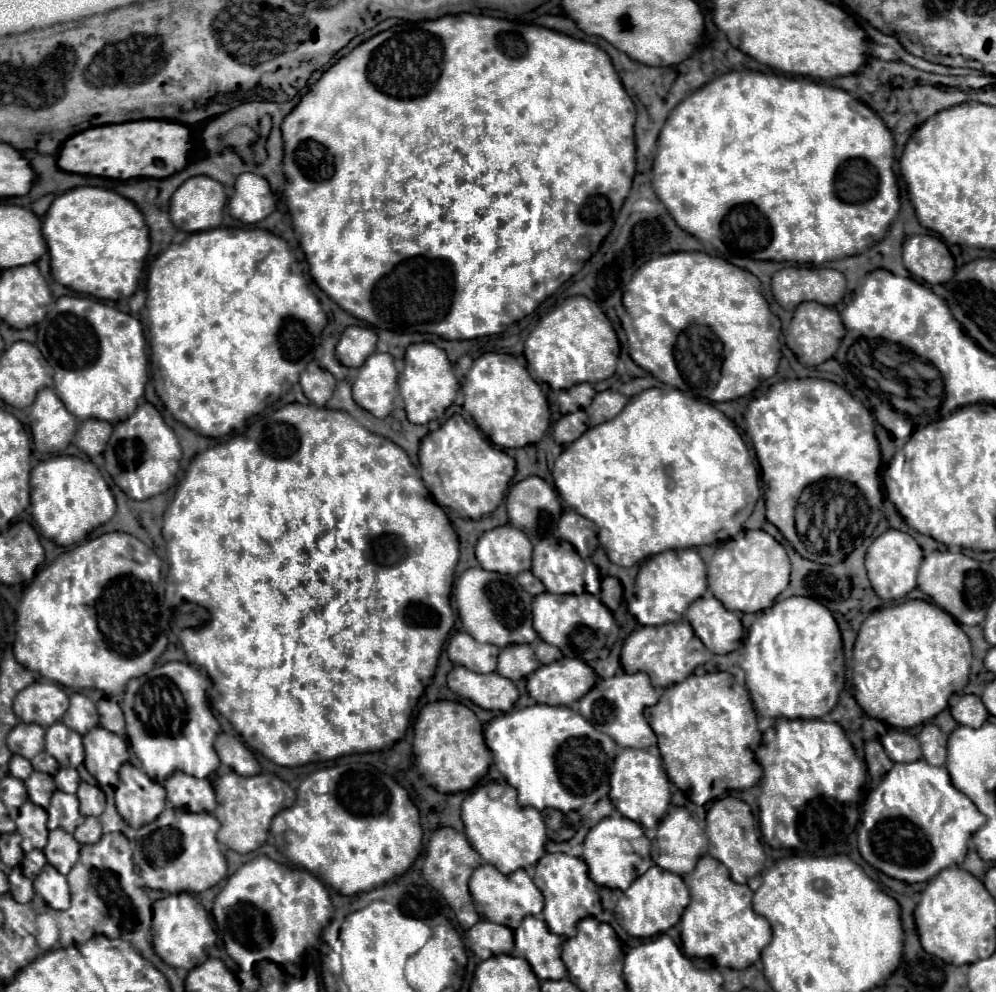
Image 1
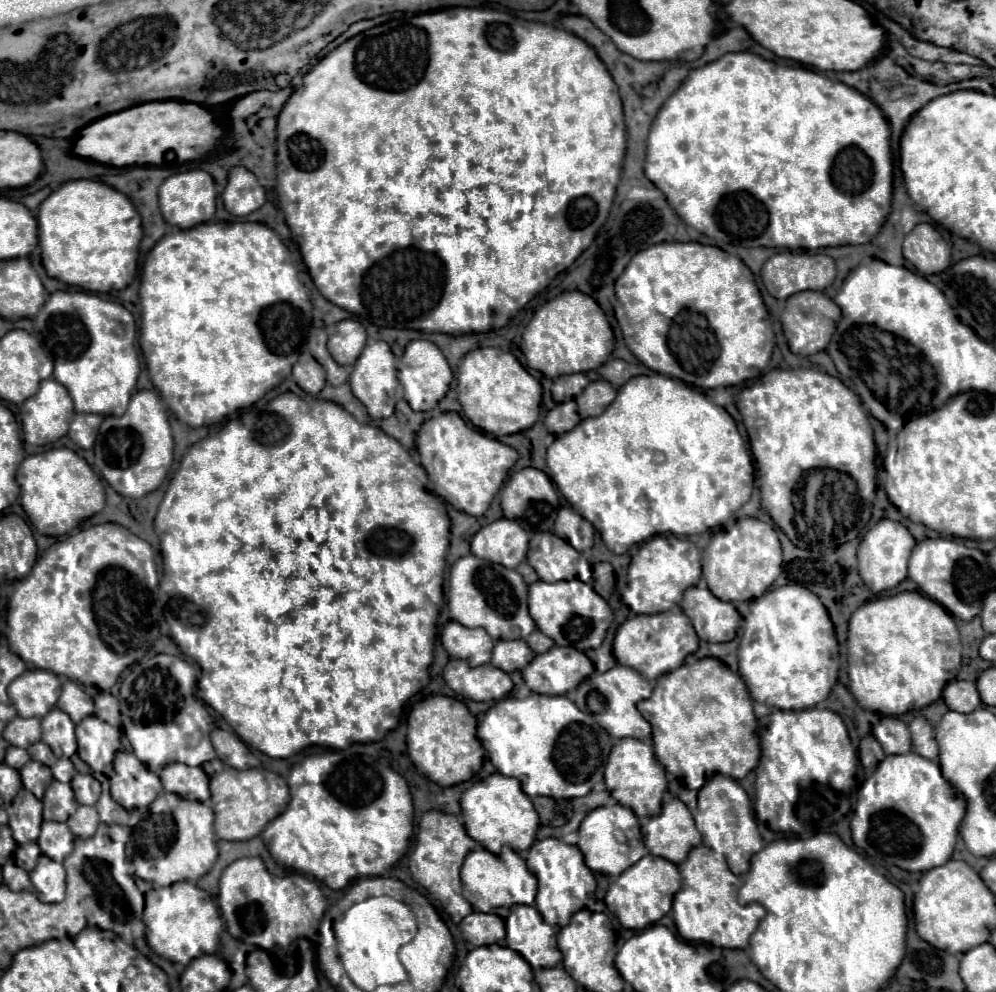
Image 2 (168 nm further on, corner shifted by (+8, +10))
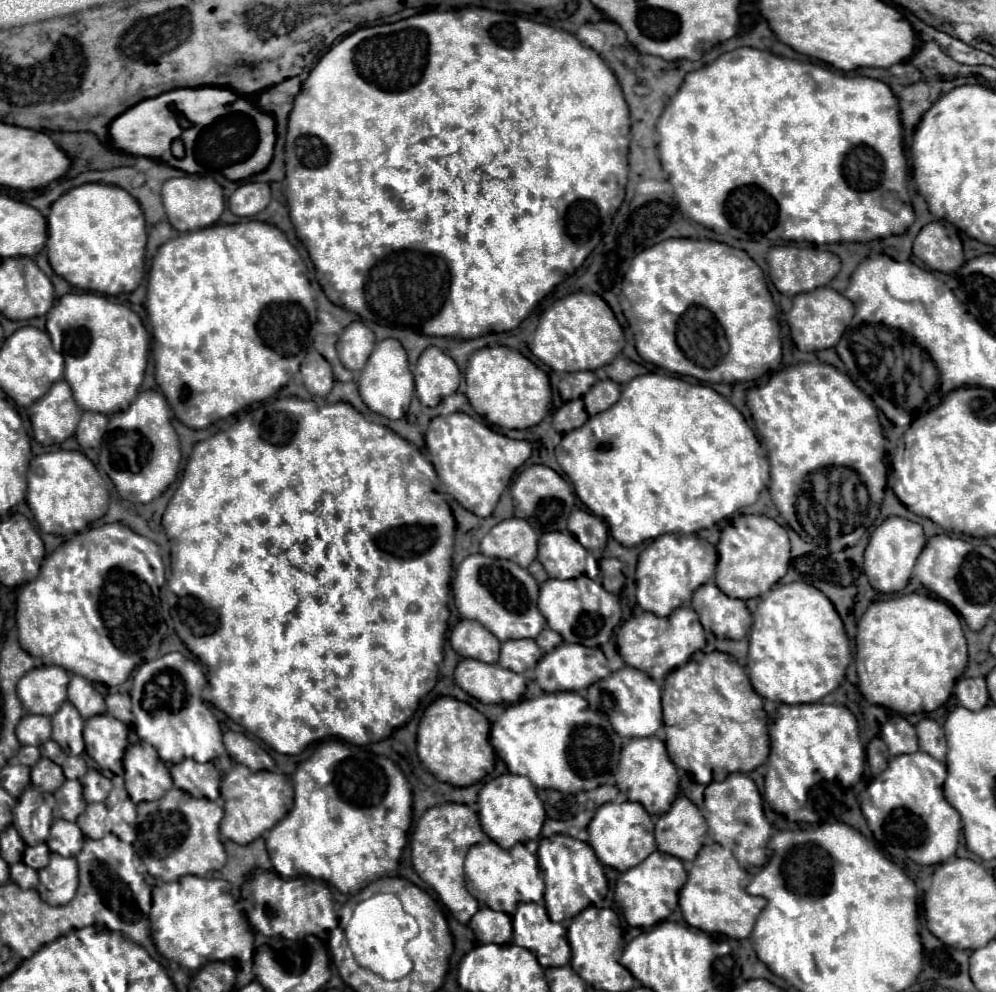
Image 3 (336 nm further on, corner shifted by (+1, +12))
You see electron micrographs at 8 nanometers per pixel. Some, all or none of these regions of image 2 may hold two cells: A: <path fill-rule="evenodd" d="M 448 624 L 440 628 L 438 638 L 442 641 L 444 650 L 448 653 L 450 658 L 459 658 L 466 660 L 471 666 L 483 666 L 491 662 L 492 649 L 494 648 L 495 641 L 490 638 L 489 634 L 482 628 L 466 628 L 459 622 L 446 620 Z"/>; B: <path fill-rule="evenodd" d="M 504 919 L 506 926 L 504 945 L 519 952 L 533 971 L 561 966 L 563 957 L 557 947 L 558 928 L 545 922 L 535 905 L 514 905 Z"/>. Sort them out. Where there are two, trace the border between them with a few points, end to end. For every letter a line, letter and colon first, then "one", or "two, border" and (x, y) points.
A: one
B: one

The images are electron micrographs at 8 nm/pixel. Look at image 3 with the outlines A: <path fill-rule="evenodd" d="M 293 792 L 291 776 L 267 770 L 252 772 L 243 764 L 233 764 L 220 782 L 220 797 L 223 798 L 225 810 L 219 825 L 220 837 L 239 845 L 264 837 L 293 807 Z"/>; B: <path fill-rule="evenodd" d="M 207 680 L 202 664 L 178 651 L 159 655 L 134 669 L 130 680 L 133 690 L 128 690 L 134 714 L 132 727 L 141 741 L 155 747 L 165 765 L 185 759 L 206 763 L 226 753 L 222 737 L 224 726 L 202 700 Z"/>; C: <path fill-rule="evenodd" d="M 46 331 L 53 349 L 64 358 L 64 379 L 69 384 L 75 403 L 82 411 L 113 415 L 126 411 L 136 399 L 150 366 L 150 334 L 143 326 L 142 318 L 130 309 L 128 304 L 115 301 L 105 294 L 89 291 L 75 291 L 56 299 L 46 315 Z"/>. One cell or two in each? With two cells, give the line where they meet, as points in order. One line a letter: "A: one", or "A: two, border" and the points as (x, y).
A: one
B: one
C: one

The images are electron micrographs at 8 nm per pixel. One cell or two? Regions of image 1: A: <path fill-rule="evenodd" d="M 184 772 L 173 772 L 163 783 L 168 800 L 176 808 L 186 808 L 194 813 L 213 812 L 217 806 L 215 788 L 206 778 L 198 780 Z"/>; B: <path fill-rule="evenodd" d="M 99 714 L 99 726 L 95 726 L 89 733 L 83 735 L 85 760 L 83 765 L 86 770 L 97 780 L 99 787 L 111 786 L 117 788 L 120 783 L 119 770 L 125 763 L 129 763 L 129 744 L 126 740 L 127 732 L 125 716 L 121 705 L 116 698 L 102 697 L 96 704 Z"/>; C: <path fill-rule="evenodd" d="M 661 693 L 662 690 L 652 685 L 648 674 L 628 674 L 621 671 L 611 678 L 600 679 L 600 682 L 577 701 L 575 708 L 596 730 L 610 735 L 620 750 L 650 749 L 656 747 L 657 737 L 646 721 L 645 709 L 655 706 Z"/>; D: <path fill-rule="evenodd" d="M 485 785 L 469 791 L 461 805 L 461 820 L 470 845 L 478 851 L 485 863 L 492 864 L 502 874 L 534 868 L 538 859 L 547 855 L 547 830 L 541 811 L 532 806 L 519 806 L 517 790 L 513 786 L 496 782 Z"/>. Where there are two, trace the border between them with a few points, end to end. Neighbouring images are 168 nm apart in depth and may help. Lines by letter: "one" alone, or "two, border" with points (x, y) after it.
A: one
B: two, border (99, 725), (112, 732), (125, 739)
C: one
D: one

